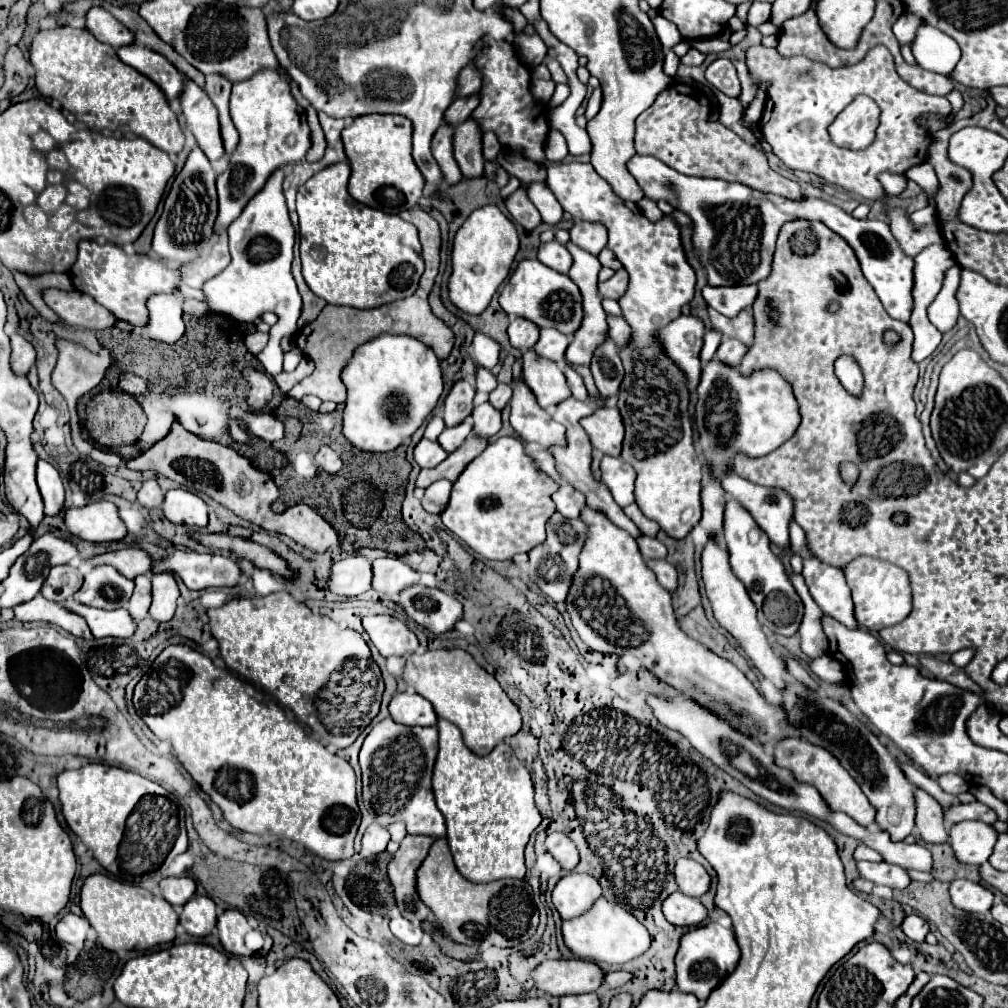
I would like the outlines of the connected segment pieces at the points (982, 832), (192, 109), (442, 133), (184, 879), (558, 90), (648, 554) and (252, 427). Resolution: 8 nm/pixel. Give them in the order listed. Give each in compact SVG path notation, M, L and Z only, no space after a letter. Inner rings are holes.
M979 820L959 822L949 828L949 844L955 850L955 856L965 864L979 866L985 862L991 856L995 842L997 832Z
M189 80L185 82L179 102L187 120L187 130L195 136L199 148L211 162L219 160L225 150L221 146L221 134L217 130L217 108L209 102L205 90Z
M443 122L439 126L439 130L435 132L433 146L431 146L433 156L437 158L441 170L445 170L445 178L449 178L449 186L457 184L463 178L463 174L461 174L461 170L457 166L457 160L453 156L453 130L455 128L451 124Z
M179 876L179 878L163 878L161 884L161 894L163 898L177 910L185 906L185 902L195 894L195 880L189 876Z
M556 84L555 92L549 101L549 106L551 108L556 108L562 104L570 94L570 88L566 84Z
M641 536L641 538L637 538L637 544L639 544L639 550L641 550L641 554L643 554L645 560L665 558L665 556L667 556L667 548L665 548L657 538Z
M233 406L230 409L230 414L237 419L240 417L247 424L249 432L265 442L275 442L275 440L283 438L283 423L272 413L247 411L241 407Z

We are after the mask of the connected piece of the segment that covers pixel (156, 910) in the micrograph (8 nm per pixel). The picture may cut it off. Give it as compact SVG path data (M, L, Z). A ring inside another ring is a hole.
M91 874L81 888L81 902L79 902L83 916L89 920L89 924L95 928L97 932L97 942L105 948L105 950L147 950L159 944L167 944L173 942L175 938L175 926L179 922L177 912L159 896L153 896L149 890L133 886L133 884L125 884L119 880L113 880L107 874Z

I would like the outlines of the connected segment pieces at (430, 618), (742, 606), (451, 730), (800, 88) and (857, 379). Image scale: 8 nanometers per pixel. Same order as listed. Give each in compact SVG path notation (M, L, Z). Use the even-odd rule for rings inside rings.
M411 586L409 590L403 590L399 604L409 618L433 634L445 634L453 630L455 622L463 616L463 606L457 598L425 586Z
M709 538L703 554L701 554L701 564L703 564L703 582L705 582L705 590L707 596L711 600L713 606L713 614L717 618L717 622L729 632L733 634L733 638L741 644L741 648L745 650L745 654L753 660L753 664L759 668L759 672L771 680L779 690L785 688L785 664L781 660L781 656L777 656L773 652L773 648L769 646L761 624L757 620L757 608L753 606L743 582L733 574L731 566L729 566L729 552L723 548L721 542L713 542L713 538Z
M439 720L439 754L433 770L433 792L437 808L447 822L447 840L451 854L455 858L457 870L475 884L493 882L501 878L523 878L525 860L523 850L529 842L531 832L541 824L541 814L535 806L535 788L527 768L517 760L513 748L505 742L499 742L493 752L487 756L477 756L467 750L461 740L461 732L455 724Z
M759 45L747 50L747 66L758 85L764 80L771 80L771 86L767 87L766 113L762 114L760 126L773 152L789 168L821 176L827 182L869 200L875 200L875 180L881 172L891 170L903 174L909 166L925 162L931 136L915 122L915 118L927 112L943 116L951 114L951 102L945 96L921 92L897 74L893 56L885 46L875 46L855 66L829 68L825 64L811 62L805 56L785 58L775 48ZM859 94L867 94L881 108L877 142L863 152L839 148L827 132L835 116Z
M839 356L835 362L835 376L841 380L841 384L845 386L845 390L853 396L861 396L863 392L863 374L861 368L857 364L857 360L853 356Z

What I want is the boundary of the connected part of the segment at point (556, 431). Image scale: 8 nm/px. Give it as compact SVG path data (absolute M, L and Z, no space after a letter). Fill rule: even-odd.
M523 378L513 384L513 398L509 404L511 426L525 442L537 442L547 450L565 446L565 428L537 406L533 392L525 386Z

